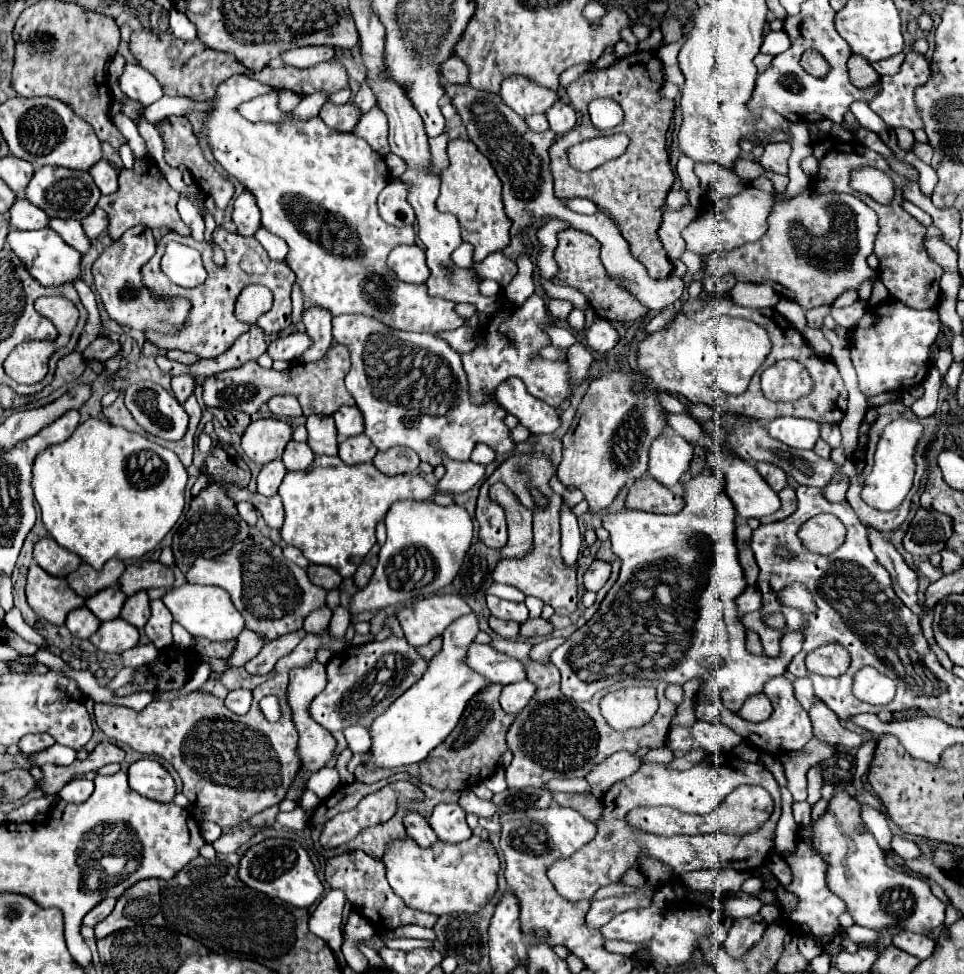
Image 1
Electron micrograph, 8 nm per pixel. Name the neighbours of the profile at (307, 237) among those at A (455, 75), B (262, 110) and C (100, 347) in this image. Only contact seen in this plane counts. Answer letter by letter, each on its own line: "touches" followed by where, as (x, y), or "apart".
A: apart
B: touches (257, 121)
C: apart

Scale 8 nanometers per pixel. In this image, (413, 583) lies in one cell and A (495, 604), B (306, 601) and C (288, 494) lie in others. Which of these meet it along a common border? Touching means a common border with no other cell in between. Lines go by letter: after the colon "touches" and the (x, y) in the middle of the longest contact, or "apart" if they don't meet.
A: apart
B: apart
C: touches (403, 500)

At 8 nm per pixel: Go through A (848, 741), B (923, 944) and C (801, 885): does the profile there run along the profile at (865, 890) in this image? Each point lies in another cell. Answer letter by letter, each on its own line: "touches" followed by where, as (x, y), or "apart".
A: apart
B: touches (911, 931)
C: touches (827, 869)

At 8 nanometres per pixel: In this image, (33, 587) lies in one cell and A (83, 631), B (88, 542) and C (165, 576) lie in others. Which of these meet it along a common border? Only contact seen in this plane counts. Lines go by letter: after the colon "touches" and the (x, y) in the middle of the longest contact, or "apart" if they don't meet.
A: touches (70, 611)
B: apart
C: apart

